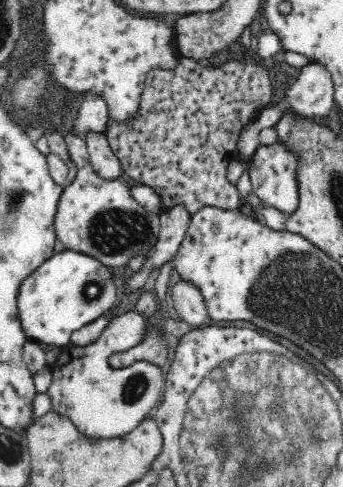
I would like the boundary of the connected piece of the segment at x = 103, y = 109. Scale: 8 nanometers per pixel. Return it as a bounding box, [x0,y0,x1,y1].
[73,90,108,133]

